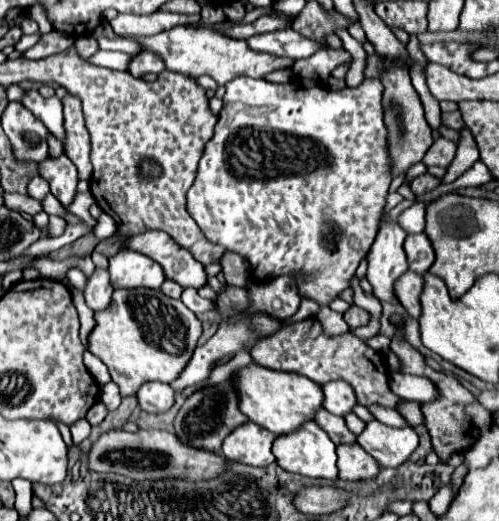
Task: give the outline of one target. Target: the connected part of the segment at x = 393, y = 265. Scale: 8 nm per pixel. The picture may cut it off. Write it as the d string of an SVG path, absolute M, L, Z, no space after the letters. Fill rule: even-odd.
M390 192L388 198L386 198L386 206L384 206L384 212L382 212L382 220L380 220L380 228L378 228L378 234L376 234L376 240L372 242L370 246L370 252L366 256L366 262L368 262L368 282L372 284L374 288L374 296L378 300L386 300L386 302L392 302L392 304L398 304L396 296L394 296L394 280L398 280L398 276L402 276L406 270L408 270L408 260L406 260L406 254L404 254L404 248L402 248L402 242L406 238L406 232L400 228L398 222L394 220L388 220L386 214L402 202L402 196L398 192Z

